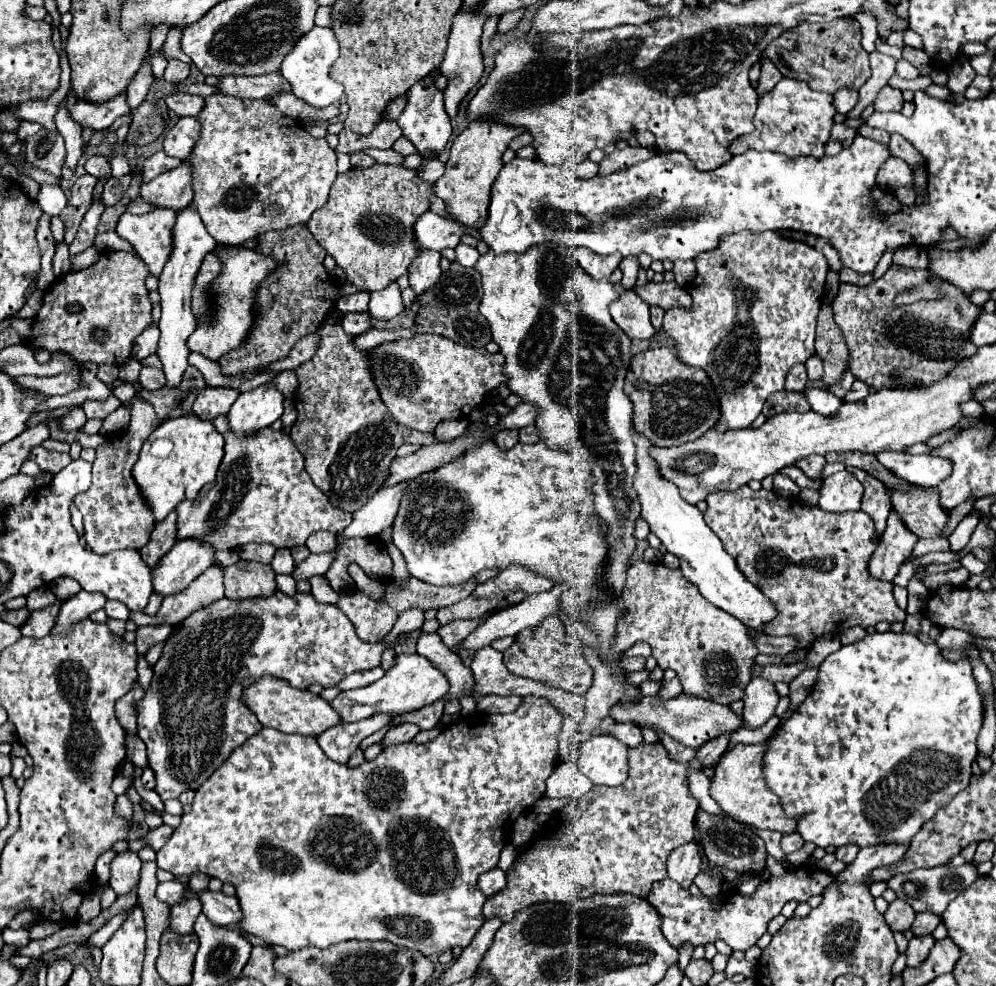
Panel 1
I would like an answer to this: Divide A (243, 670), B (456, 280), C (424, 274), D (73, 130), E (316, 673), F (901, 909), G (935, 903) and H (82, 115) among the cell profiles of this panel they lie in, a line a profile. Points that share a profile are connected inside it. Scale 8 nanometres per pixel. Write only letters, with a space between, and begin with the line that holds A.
A E
B
C
D
F
G
H

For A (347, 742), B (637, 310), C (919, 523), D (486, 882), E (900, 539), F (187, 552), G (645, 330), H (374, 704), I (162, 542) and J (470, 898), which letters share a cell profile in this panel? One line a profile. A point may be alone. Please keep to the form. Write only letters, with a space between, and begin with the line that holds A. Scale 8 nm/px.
A
B G
C
D
E
F
H
I
J

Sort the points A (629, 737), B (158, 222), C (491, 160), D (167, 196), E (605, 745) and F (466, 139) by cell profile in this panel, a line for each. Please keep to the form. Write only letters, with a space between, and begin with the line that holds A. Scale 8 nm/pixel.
A
B
C F
D
E

